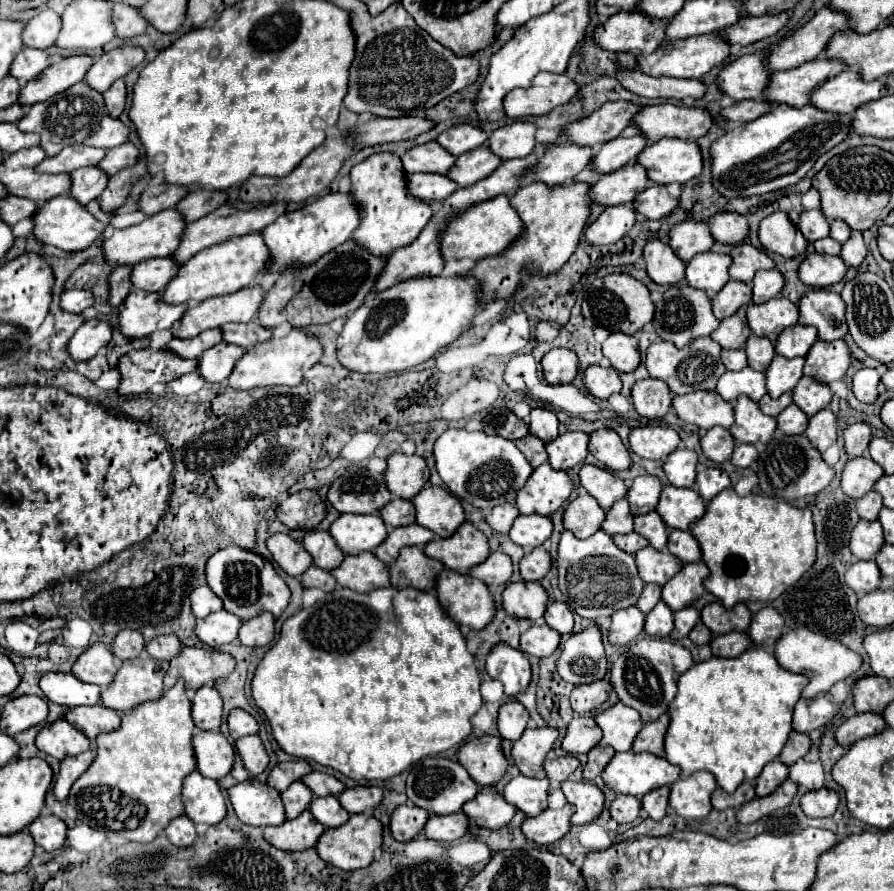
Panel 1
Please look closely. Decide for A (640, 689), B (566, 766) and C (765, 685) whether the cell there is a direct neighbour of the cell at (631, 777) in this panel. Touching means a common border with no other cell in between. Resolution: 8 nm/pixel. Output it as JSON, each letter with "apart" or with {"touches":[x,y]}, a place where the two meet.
{"A":"apart","B":"apart","C":{"touches":[674,764]}}

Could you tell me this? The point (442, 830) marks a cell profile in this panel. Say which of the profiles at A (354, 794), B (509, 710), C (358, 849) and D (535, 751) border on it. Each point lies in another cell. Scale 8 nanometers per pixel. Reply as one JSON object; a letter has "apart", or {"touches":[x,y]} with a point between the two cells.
{"A":"apart","B":"apart","C":"apart","D":"apart"}

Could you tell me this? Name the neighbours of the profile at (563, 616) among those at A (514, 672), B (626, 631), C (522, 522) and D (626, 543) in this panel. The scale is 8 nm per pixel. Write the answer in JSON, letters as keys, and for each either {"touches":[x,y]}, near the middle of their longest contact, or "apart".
{"A":"apart","B":"apart","C":"apart","D":"apart"}

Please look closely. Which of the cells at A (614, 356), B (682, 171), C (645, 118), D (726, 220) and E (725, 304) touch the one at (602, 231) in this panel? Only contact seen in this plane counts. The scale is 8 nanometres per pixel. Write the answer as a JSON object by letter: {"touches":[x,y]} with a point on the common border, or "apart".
{"A":"apart","B":"apart","C":"apart","D":"apart","E":"apart"}

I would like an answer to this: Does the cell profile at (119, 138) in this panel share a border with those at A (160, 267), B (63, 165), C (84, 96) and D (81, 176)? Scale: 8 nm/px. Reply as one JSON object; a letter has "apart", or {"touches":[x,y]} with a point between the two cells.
{"A":"apart","B":{"touches":[95,146]},"C":{"touches":[94,129]},"D":"apart"}

